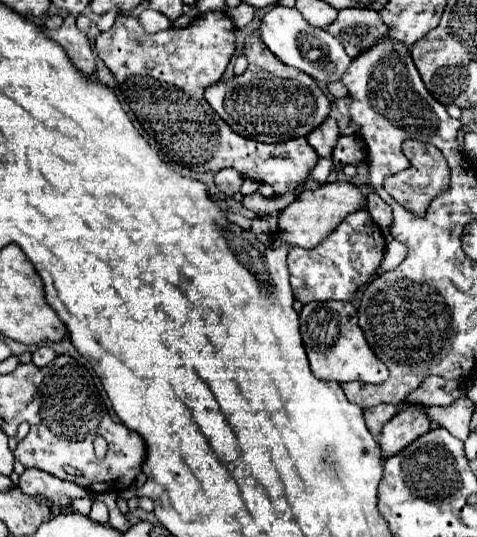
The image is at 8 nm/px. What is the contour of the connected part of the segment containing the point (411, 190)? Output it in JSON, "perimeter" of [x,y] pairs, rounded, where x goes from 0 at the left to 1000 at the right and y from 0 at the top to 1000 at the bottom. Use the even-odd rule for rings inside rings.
{"perimeter":[[[849,263],[845,266],[845,285],[853,289],[853,296],[862,300],[862,315],[857,318],[845,318],[841,333],[820,333],[811,341],[811,348],[832,348],[828,359],[820,359],[849,389],[874,397],[874,400],[887,400],[899,374],[929,359],[933,348],[941,345],[941,311],[933,304],[933,292],[925,289],[925,281],[908,270],[895,270],[895,266],[878,266],[878,263]],[[832,341],[832,345],[828,345]]]}

